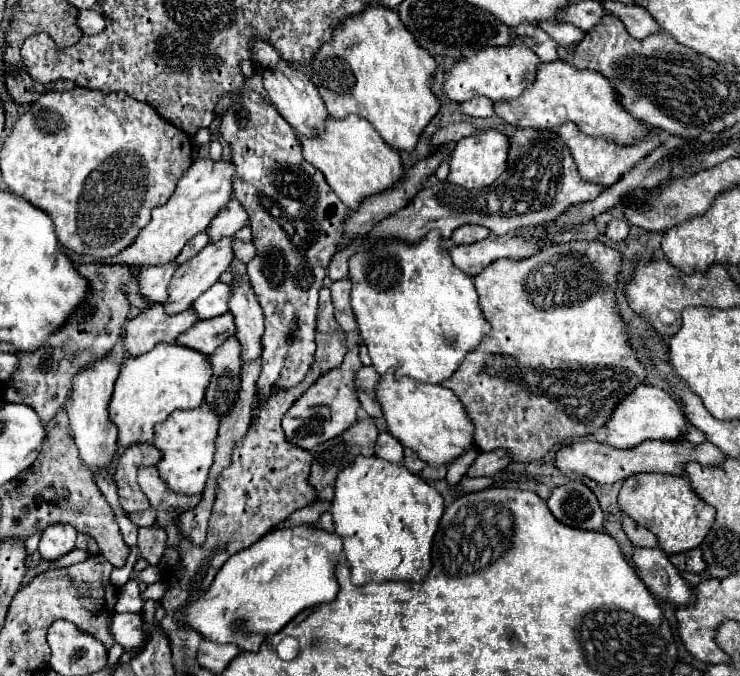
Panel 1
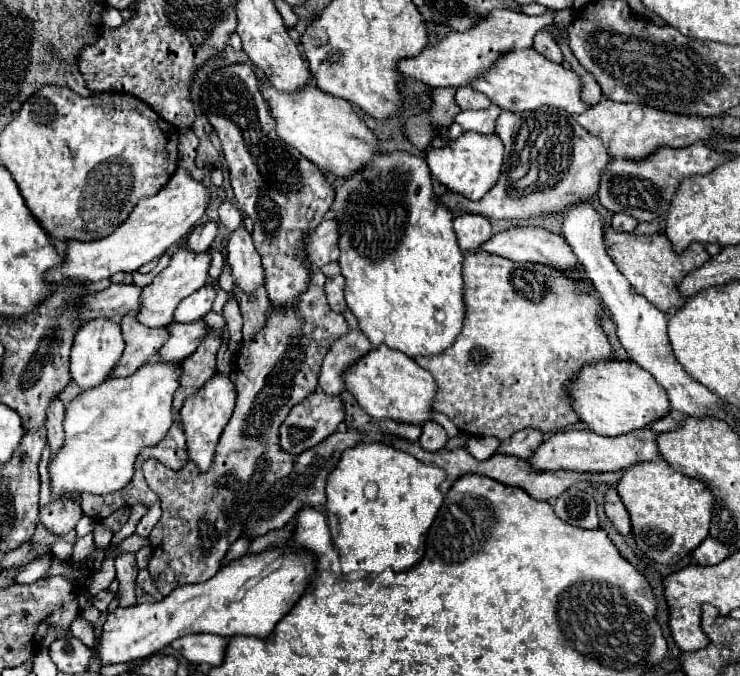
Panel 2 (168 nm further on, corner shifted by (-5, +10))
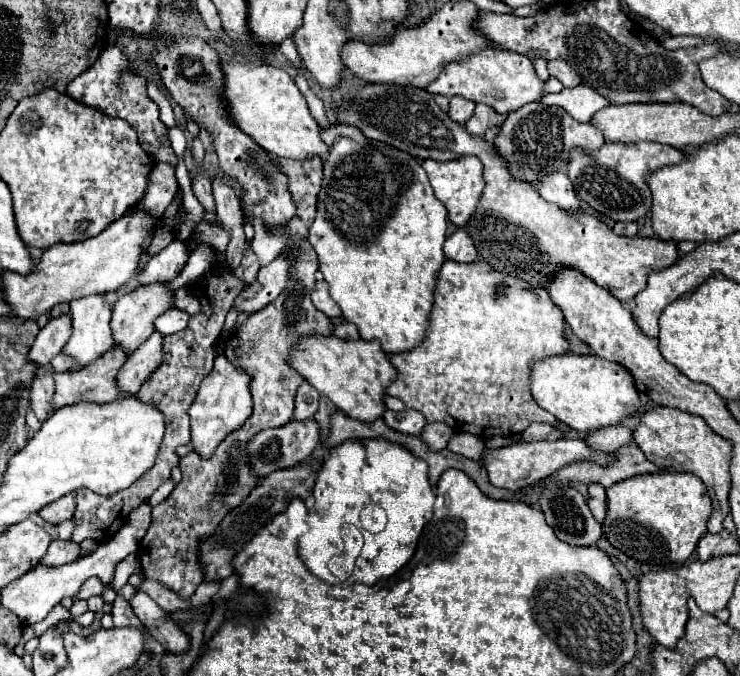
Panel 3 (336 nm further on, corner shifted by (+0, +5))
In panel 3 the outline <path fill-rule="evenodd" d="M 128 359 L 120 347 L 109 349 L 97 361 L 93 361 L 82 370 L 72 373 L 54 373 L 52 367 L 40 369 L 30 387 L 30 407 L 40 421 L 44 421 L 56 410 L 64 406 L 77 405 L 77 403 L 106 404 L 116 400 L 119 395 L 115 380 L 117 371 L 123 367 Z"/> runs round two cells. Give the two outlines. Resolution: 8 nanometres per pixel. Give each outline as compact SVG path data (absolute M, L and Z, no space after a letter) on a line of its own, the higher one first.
M120 347L109 349L97 361L93 361L82 370L72 373L54 373L54 393L50 403L50 411L54 413L64 406L77 405L77 403L106 404L116 400L119 395L117 382L115 380L117 371L123 367L128 359Z
M52 367L40 369L30 387L30 407L40 421L52 415L50 403L54 393L54 371Z

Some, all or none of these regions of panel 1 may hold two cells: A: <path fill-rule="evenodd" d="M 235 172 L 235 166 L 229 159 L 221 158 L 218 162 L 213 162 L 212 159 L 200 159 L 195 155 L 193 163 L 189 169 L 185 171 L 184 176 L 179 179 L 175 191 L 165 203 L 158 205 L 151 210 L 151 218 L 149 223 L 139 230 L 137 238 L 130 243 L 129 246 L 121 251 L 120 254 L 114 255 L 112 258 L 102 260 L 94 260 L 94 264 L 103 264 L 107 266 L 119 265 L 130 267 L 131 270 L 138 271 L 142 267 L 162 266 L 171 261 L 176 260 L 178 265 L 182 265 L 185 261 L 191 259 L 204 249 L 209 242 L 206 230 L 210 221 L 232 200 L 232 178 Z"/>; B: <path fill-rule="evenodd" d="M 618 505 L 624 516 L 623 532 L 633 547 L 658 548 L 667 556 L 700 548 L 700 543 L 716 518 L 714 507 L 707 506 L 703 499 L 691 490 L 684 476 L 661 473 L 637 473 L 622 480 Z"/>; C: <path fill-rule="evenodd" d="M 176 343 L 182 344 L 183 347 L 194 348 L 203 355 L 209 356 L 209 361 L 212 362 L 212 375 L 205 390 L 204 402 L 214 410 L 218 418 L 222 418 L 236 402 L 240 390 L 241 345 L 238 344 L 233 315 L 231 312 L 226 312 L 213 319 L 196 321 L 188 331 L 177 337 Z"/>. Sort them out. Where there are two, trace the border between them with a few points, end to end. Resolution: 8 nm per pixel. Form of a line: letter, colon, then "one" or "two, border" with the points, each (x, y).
A: two, border (205, 232), (202, 231), (195, 234), (182, 247), (176, 259)
B: two, border (624, 516), (627, 515), (646, 528), (655, 538), (658, 547)
C: two, border (235, 332), (221, 343), (207, 355)

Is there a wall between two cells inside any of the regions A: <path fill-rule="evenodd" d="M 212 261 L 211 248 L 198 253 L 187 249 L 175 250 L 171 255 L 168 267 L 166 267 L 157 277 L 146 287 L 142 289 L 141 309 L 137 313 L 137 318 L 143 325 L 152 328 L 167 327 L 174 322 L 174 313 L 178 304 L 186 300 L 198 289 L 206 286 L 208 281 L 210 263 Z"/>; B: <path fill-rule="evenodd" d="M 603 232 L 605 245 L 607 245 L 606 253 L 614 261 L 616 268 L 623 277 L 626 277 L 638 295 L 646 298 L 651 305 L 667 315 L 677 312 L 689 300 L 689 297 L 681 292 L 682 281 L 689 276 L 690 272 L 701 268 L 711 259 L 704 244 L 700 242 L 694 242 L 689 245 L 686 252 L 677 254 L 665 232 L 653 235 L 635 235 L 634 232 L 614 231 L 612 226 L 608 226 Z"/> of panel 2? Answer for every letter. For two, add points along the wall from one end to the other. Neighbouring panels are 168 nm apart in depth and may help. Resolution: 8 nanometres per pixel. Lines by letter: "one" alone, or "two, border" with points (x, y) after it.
A: one
B: one

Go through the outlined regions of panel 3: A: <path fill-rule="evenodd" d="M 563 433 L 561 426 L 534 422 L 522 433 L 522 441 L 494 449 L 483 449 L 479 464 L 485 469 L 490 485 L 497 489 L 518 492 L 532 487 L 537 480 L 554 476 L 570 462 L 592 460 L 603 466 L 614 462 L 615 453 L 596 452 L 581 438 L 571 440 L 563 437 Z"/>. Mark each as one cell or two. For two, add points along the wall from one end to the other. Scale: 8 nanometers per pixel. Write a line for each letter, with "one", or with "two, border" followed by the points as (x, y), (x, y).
A: two, border (562, 437), (551, 440), (522, 441)

